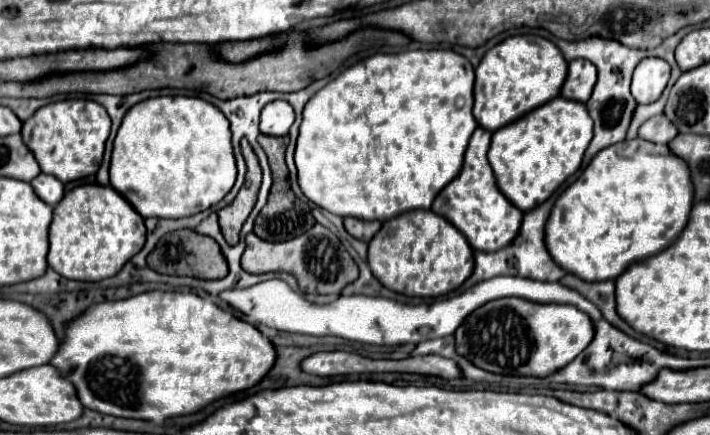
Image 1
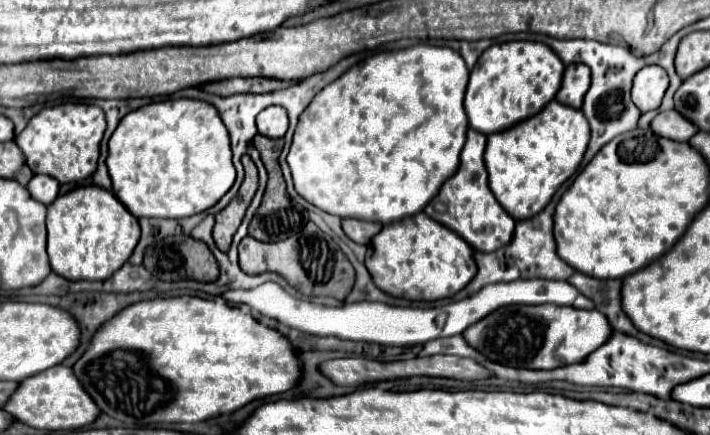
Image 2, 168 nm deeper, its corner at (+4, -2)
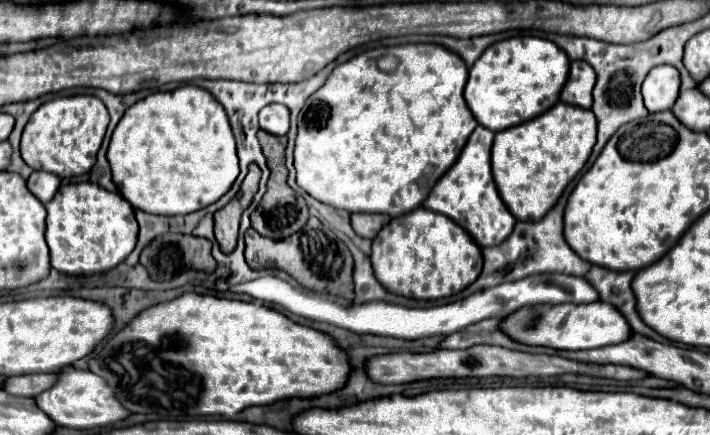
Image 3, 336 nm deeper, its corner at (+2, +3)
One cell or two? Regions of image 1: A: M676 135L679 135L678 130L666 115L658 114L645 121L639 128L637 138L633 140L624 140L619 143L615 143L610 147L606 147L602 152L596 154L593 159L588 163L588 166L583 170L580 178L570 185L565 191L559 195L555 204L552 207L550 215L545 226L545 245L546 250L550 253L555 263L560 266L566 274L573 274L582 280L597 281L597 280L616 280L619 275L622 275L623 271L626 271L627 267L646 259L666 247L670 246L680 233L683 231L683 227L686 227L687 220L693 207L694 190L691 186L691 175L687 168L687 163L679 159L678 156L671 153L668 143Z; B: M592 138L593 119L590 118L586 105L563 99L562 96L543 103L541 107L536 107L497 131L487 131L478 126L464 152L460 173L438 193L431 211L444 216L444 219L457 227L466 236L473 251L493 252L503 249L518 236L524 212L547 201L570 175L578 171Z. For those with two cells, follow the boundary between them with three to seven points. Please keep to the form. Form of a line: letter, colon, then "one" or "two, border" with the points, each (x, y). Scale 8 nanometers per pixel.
A: two, border (637, 138), (652, 142), (667, 144)
B: two, border (492, 132), (486, 157), (493, 170), (495, 183), (502, 193), (523, 212)

